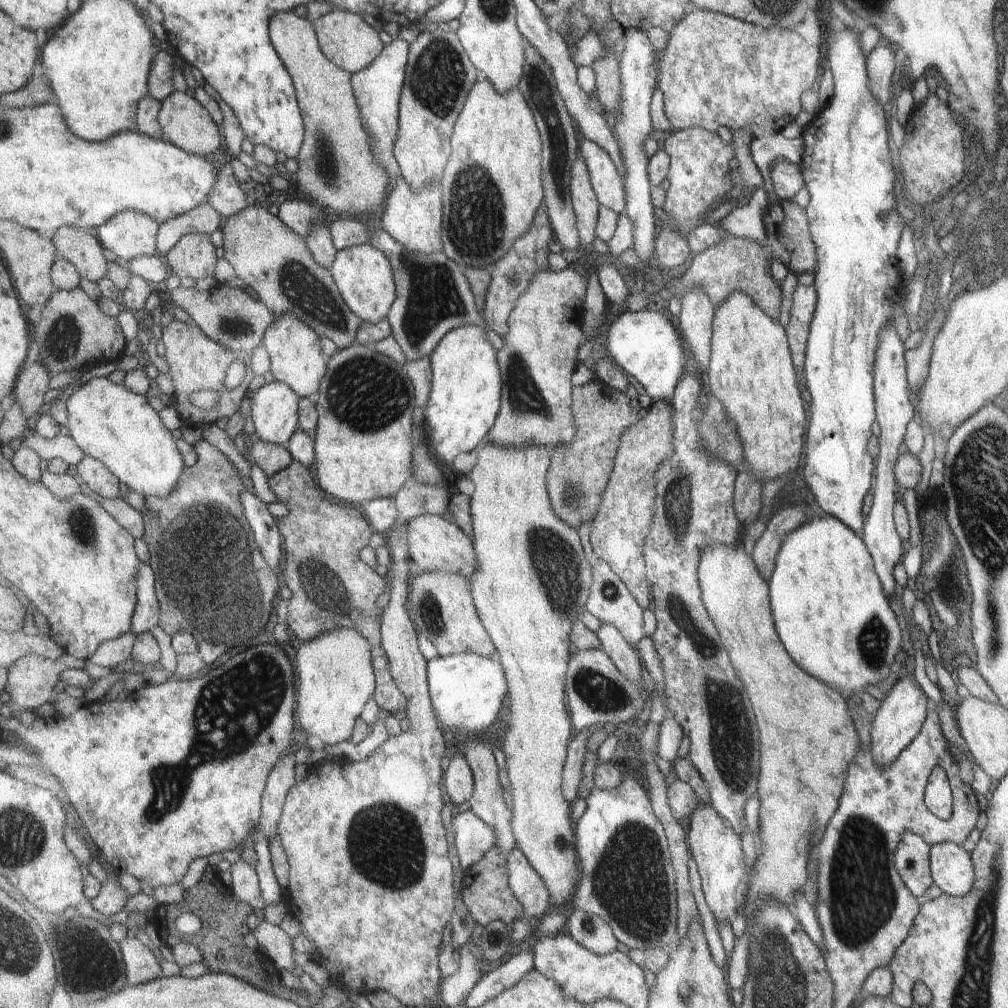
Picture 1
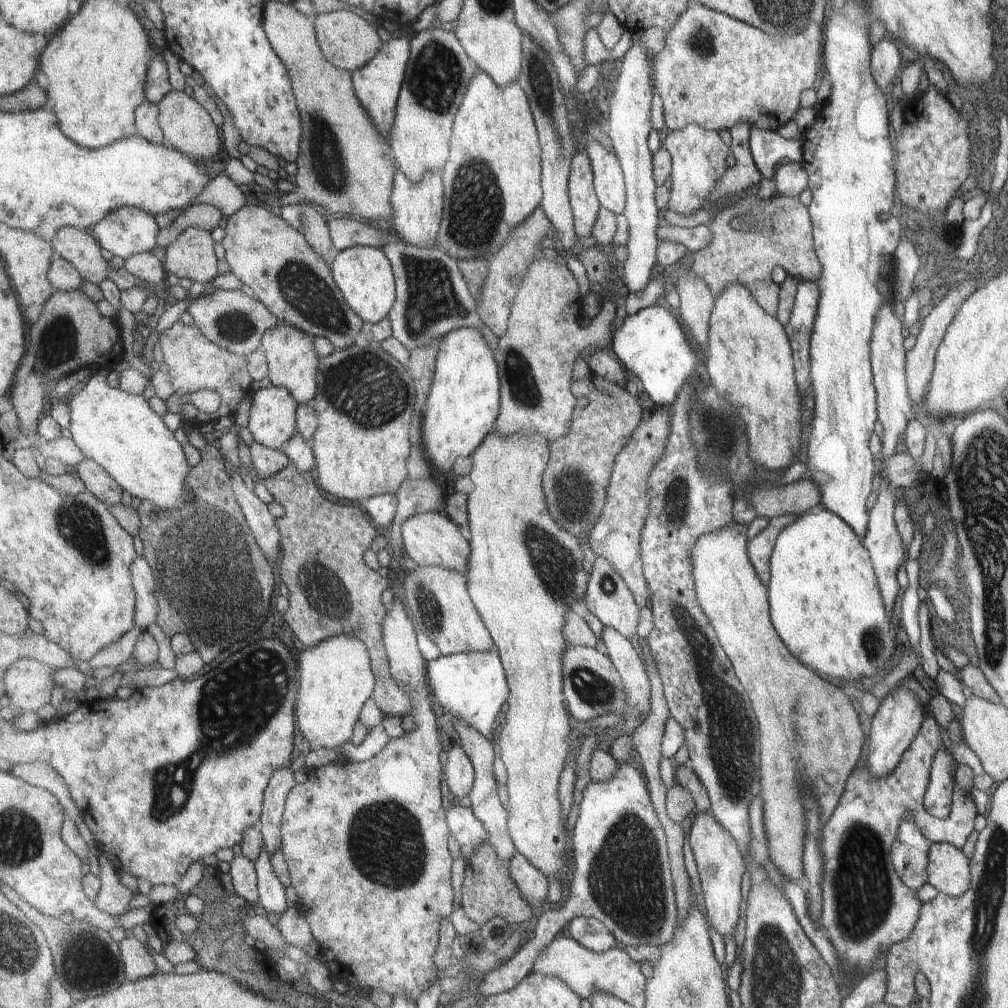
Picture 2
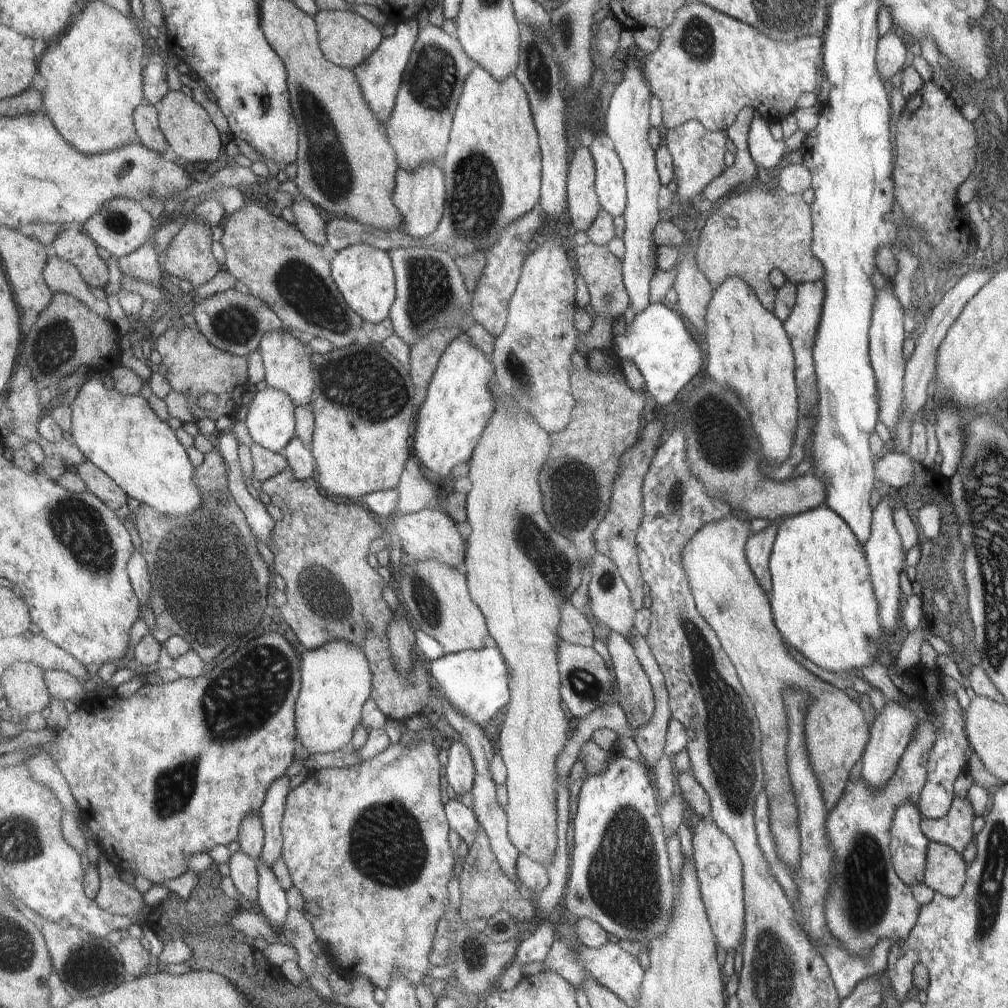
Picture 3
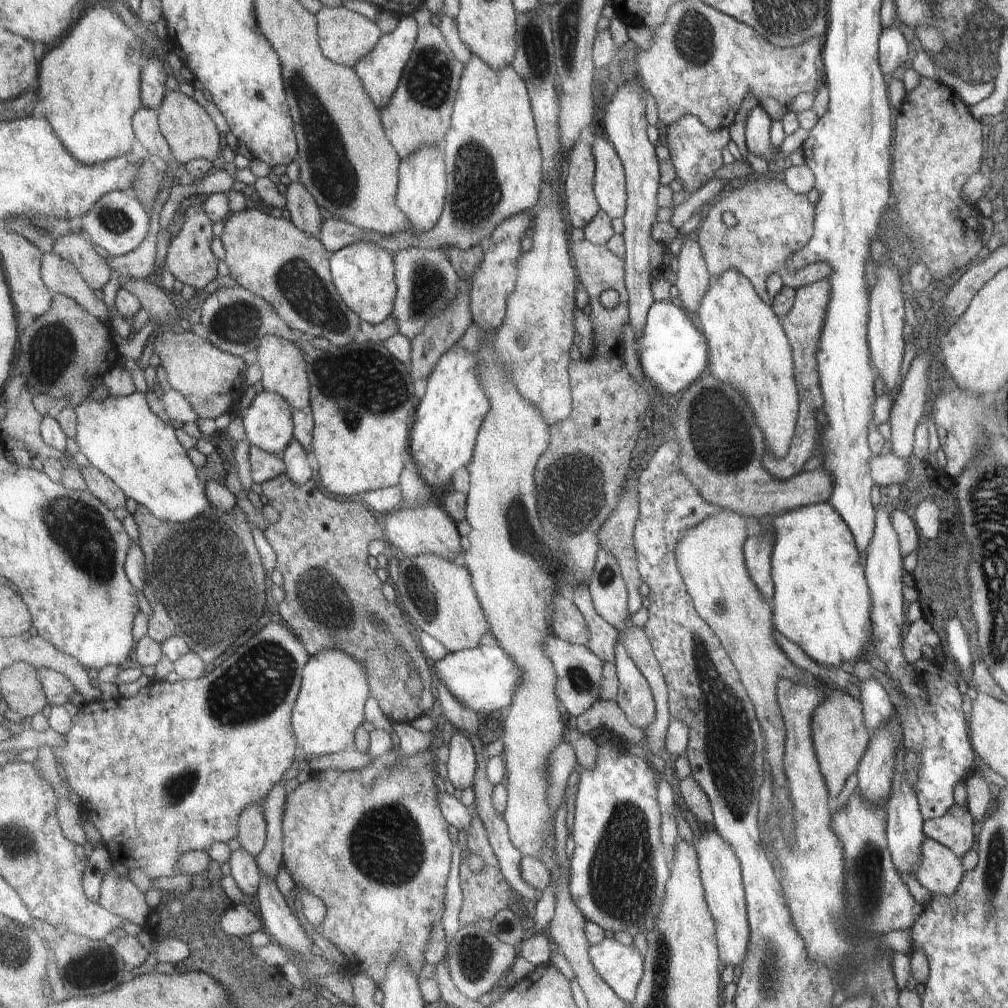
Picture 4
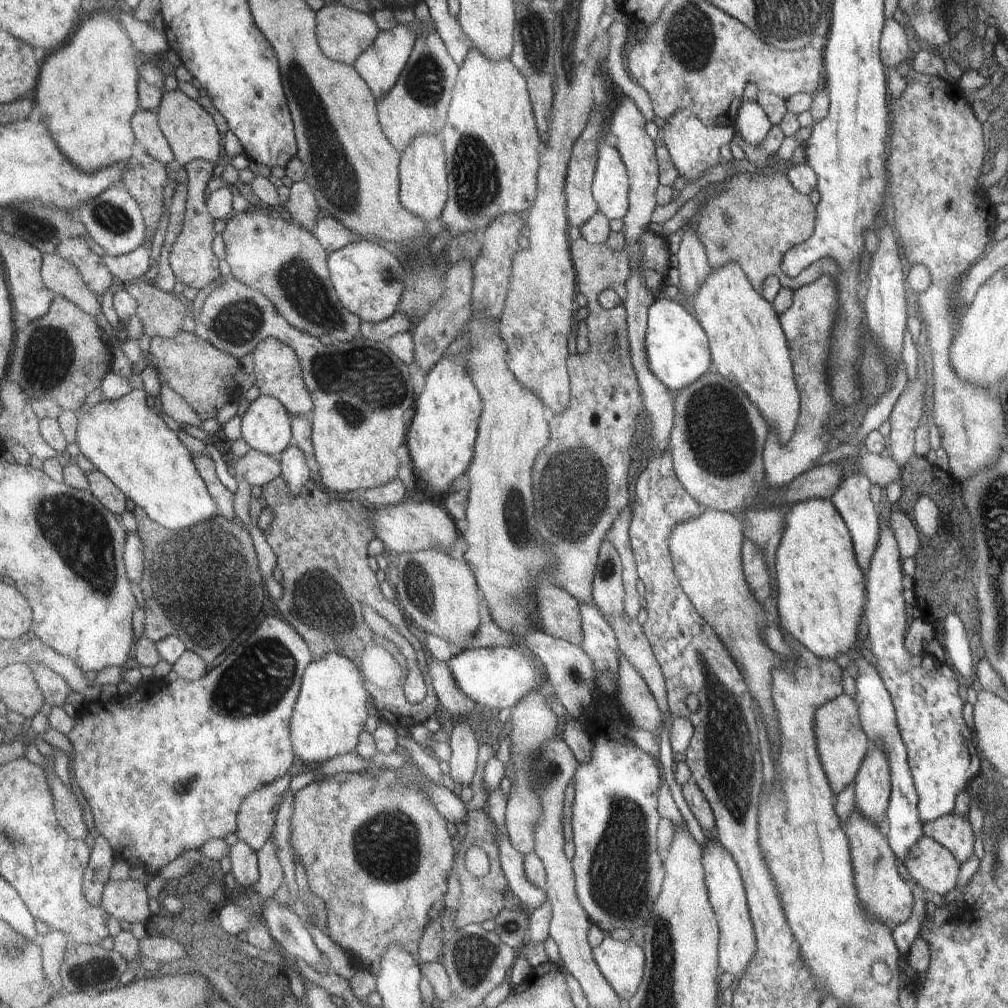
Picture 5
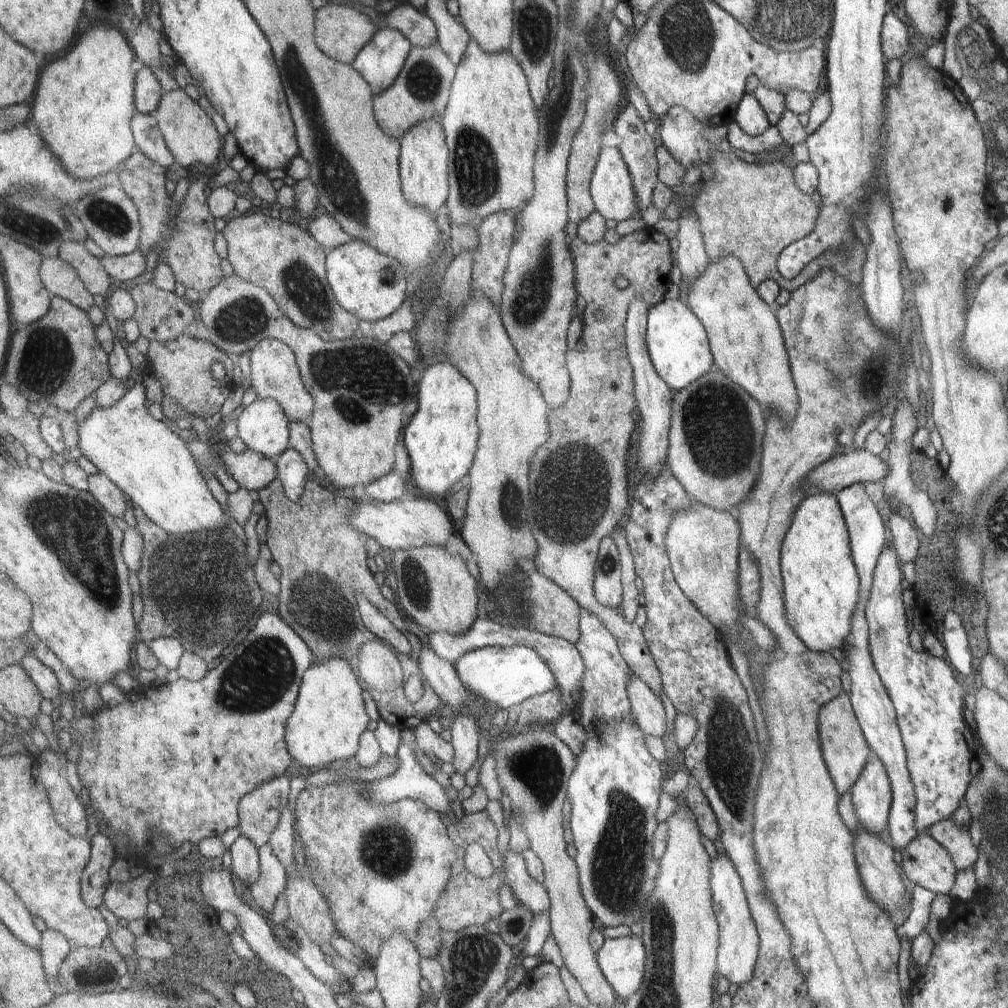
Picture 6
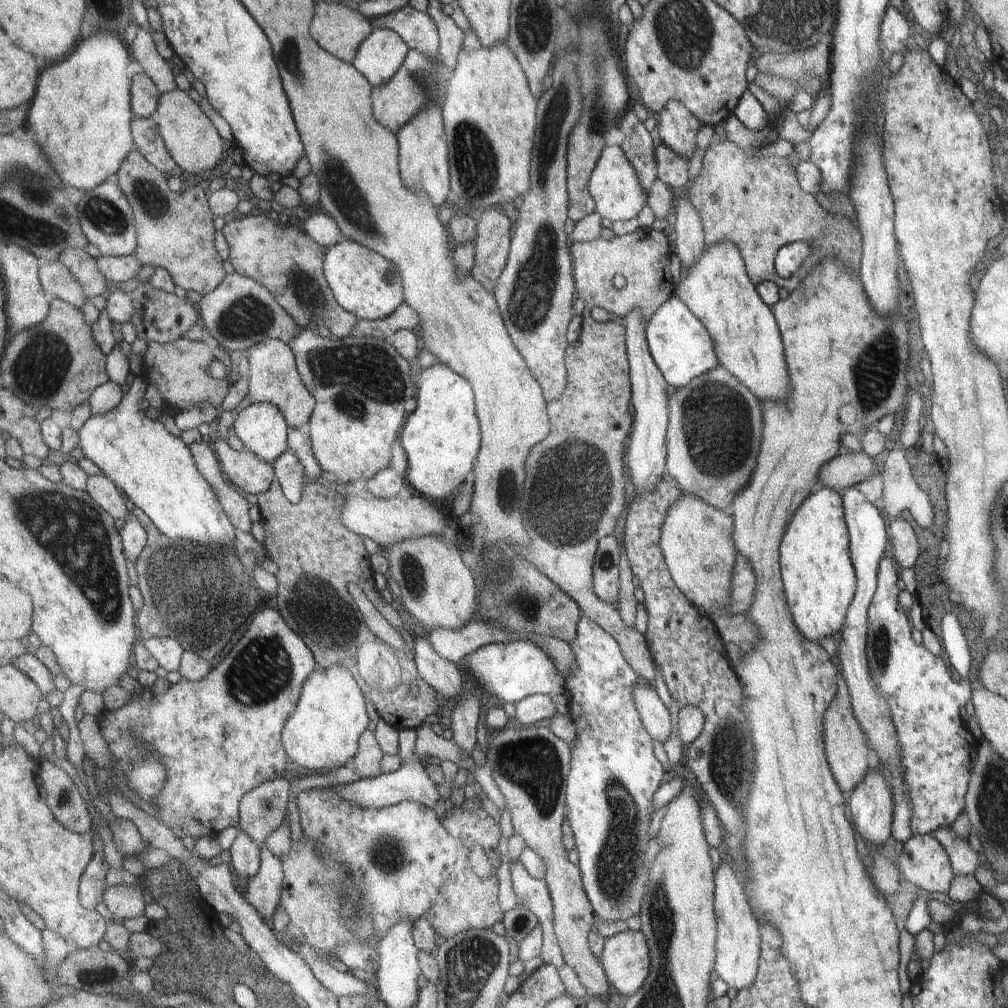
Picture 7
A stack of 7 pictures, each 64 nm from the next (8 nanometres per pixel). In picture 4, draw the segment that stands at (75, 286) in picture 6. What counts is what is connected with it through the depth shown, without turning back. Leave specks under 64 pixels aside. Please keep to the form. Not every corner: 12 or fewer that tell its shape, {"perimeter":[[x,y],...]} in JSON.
{"perimeter":[[45,253],[45,284],[109,323],[109,308],[75,264]]}

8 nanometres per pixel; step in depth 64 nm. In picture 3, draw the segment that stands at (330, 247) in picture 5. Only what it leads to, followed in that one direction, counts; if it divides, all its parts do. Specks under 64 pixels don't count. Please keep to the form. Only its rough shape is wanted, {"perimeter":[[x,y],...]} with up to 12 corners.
{"perimeter":[[476,64],[444,158],[440,228],[416,239],[351,217],[331,248],[468,257],[539,207],[528,91]]}

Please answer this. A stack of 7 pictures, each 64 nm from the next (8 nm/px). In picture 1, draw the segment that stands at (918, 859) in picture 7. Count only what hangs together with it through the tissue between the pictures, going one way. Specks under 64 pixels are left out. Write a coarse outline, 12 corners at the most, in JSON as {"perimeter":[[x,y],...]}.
{"perimeter":[[957,844],[929,846],[931,882],[964,896],[973,884],[970,856]]}

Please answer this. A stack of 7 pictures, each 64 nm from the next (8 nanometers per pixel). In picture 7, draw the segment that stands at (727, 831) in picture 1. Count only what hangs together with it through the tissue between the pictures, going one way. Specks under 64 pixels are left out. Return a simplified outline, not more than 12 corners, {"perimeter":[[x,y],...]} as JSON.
{"perimeter":[[731,868],[716,870],[717,976],[752,984],[757,924]]}

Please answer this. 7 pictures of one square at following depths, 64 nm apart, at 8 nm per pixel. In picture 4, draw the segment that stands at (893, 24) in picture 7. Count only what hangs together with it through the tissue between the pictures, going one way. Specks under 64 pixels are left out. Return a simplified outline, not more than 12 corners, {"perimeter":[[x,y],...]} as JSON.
{"perimeter":[[894,26],[878,36],[877,62],[886,79],[908,64],[907,43]]}

